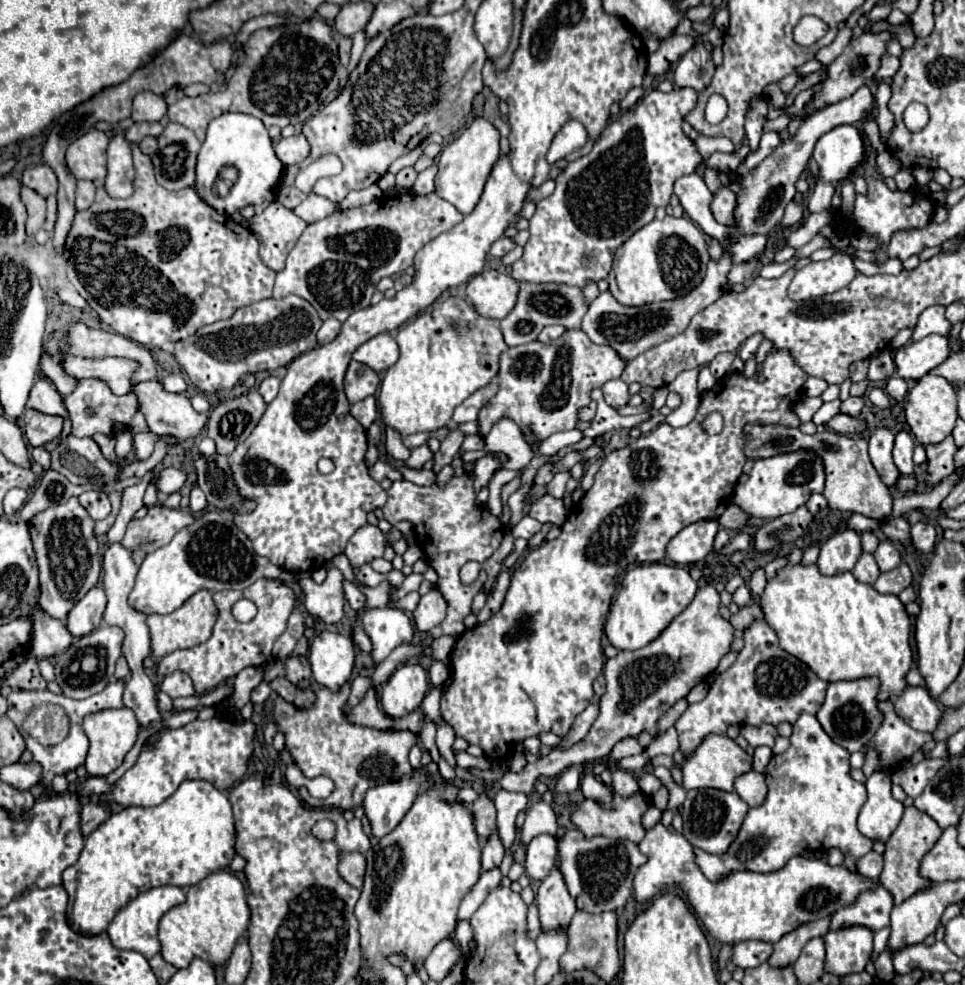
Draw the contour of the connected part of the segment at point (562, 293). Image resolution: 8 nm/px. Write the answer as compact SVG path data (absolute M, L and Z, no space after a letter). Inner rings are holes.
M520 282L518 302L512 312L500 320L500 328L504 334L504 342L508 346L518 346L536 340L544 326L560 324L564 328L580 328L582 316L586 314L588 304L584 300L582 288L572 288L566 284L528 284Z

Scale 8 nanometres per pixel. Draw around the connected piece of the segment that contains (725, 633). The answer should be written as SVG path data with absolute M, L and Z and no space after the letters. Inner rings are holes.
M708 584L696 592L690 606L680 616L676 616L668 628L648 646L634 652L622 650L614 658L608 658L604 664L604 678L608 676L608 680L606 694L600 698L600 716L592 724L586 738L566 752L554 750L536 764L526 764L522 772L508 770L498 782L500 788L530 794L538 776L554 778L568 766L608 758L616 742L626 736L638 736L642 730L648 730L652 736L656 736L658 718L680 698L686 698L686 694L696 684L706 680L718 666L720 658L730 650L734 628L718 614L718 604L718 592Z

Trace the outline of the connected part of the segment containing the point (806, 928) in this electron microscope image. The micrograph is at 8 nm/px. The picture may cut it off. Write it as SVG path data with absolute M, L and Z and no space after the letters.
M826 916L824 920L816 920L816 924L802 924L800 928L788 932L788 936L782 936L774 944L774 954L770 956L768 962L772 966L786 966L796 962L804 944L816 936L824 936L828 932L828 926L830 926L830 916Z

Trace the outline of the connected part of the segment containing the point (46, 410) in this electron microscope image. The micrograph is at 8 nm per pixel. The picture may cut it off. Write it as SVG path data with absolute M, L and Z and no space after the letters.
M38 380L32 390L30 390L30 398L26 402L26 408L34 408L42 414L54 414L54 416L62 416L65 420L64 429L60 436L65 438L71 433L71 420L69 418L64 404L62 404L62 396L58 394L58 390L52 386L52 382L48 380Z

